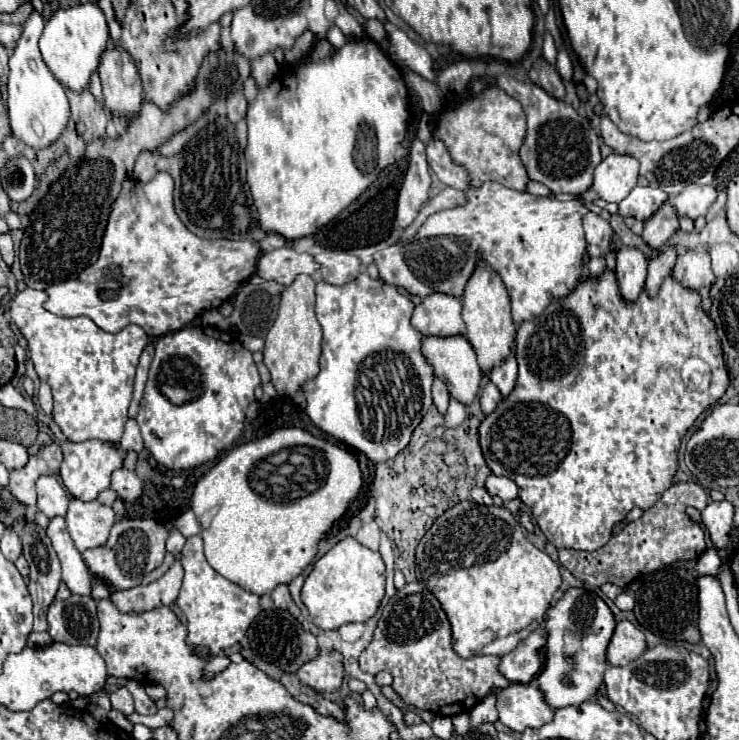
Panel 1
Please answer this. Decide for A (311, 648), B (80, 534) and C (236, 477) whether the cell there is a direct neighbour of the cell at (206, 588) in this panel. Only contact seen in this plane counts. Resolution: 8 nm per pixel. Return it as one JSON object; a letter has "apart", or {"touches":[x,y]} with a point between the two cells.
{"A":{"touches":[252,621]},"B":"apart","C":{"touches":[221,574]}}

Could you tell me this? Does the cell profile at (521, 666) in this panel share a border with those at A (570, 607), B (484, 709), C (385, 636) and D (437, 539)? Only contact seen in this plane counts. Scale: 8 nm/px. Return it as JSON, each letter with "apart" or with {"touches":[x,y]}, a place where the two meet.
{"A":{"touches":[543,651]},"B":"apart","C":{"touches":[501,672]},"D":{"touches":[521,640]}}

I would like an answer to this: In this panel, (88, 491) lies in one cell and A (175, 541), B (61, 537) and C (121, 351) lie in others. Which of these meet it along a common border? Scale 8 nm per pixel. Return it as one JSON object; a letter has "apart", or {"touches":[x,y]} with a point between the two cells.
{"A":"apart","B":"apart","C":{"touches":[93,438]}}

